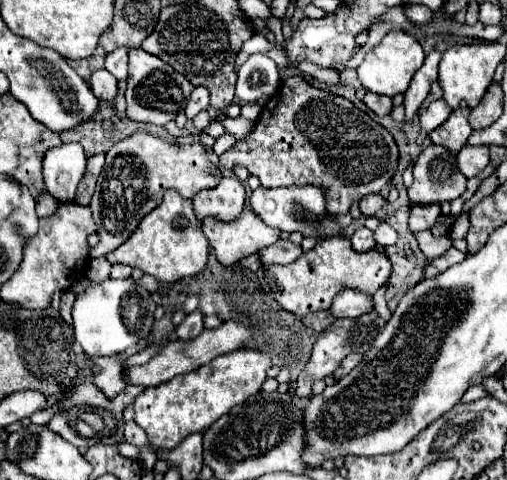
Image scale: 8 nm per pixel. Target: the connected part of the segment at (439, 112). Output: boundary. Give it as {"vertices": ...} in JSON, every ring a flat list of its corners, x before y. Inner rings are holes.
{"vertices":[[437,100,437,102,431,102,425,110,421,110,421,114,419,114,419,124,421,124,421,128,429,134,429,132,433,132,437,126,441,126,447,118,449,118,449,114,451,114,451,106,447,106,447,102,445,100]]}

